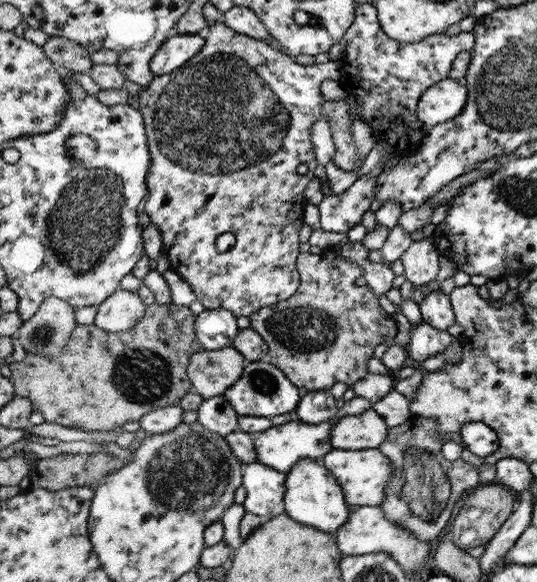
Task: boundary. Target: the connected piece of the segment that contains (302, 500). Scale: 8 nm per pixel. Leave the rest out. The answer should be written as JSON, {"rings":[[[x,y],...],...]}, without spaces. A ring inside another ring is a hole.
{"rings":[[[304,459],[293,470],[286,472],[287,491],[285,492],[284,509],[296,522],[315,528],[325,533],[335,534],[348,524],[353,506],[348,504],[345,491],[336,476],[322,464],[322,460]]]}

